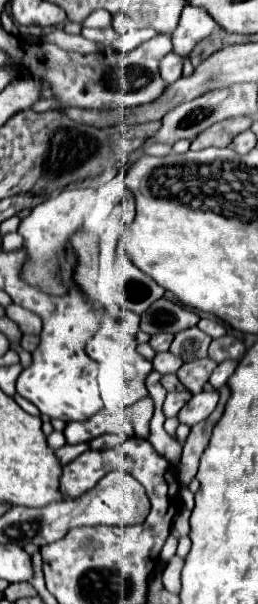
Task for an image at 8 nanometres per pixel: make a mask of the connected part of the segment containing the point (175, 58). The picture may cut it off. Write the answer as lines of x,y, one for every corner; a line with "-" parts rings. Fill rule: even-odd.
169,52
167,56
161,58
159,66
161,66
161,68
159,68
159,76
161,76
163,80
167,80
169,84
181,78
181,66
183,66
183,64
181,64
181,56
179,56
179,54

